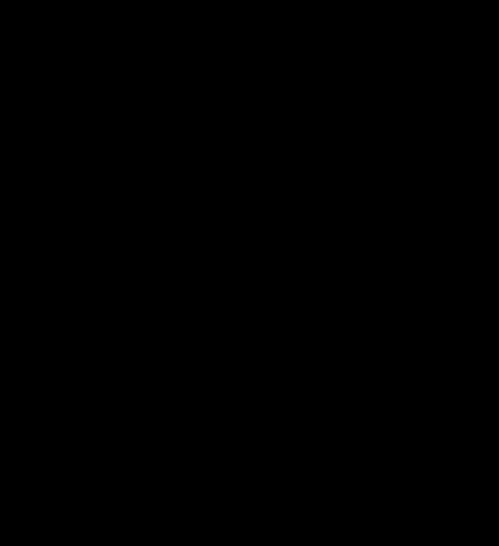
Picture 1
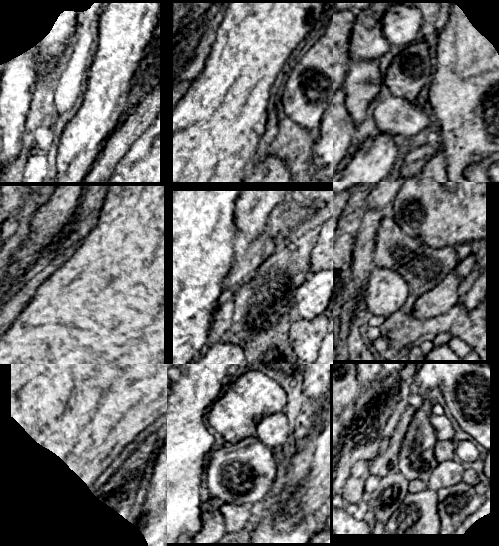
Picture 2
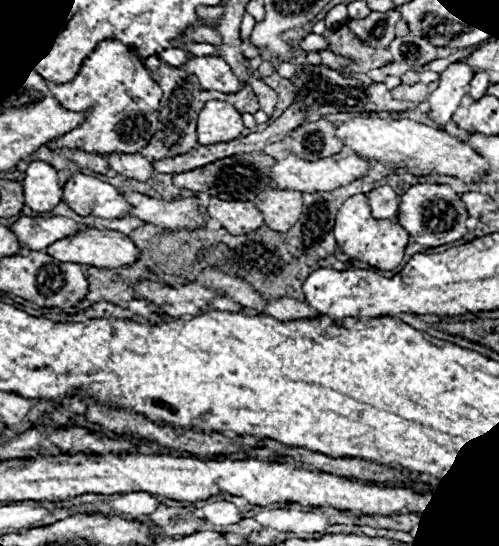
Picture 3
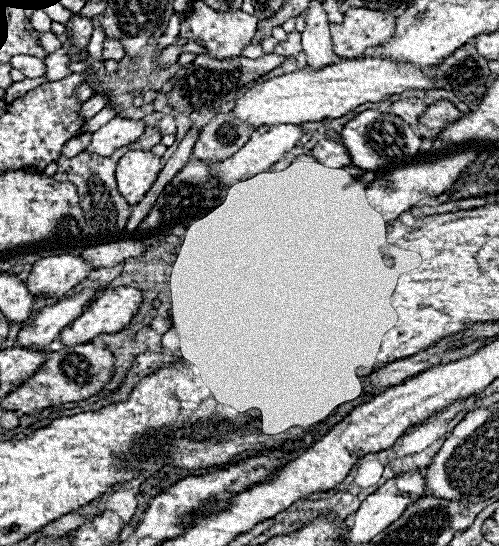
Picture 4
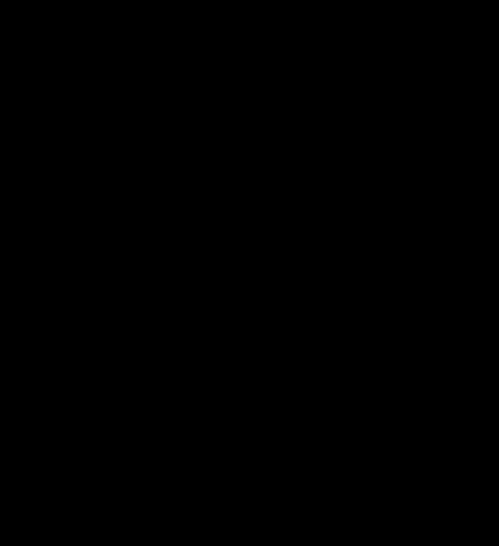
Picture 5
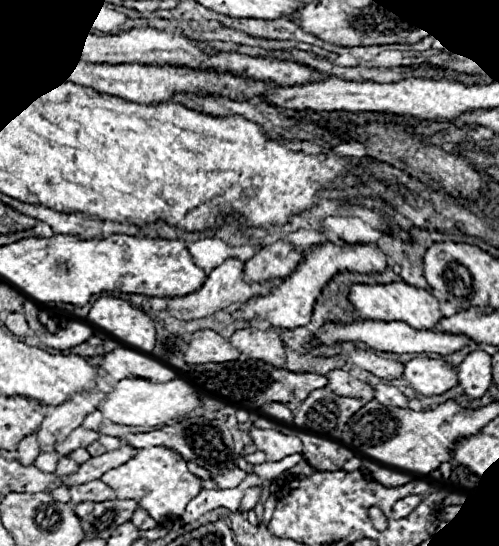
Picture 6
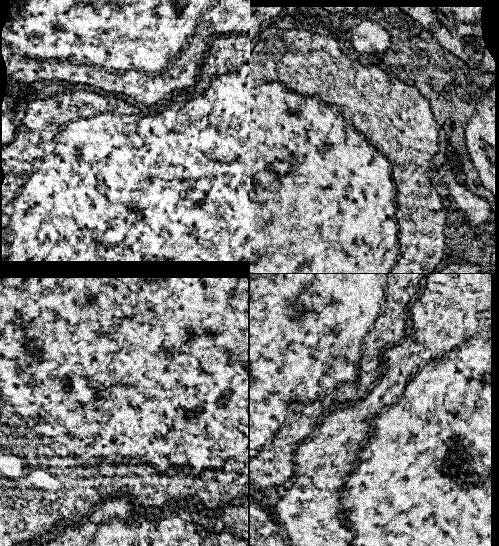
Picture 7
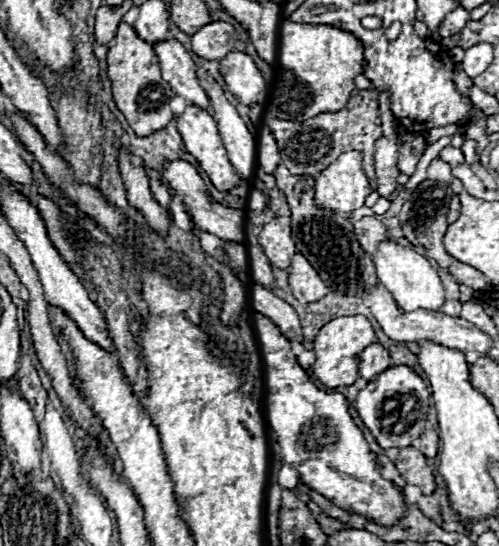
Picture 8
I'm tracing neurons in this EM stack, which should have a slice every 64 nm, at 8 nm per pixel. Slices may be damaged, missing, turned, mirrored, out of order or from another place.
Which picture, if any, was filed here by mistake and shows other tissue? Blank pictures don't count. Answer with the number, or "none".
7

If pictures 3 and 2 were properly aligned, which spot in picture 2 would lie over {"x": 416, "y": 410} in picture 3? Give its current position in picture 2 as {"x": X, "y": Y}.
{"x": 67, "y": 377}

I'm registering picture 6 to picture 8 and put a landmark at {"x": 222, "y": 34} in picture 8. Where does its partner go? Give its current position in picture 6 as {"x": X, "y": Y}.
{"x": 479, "y": 380}

